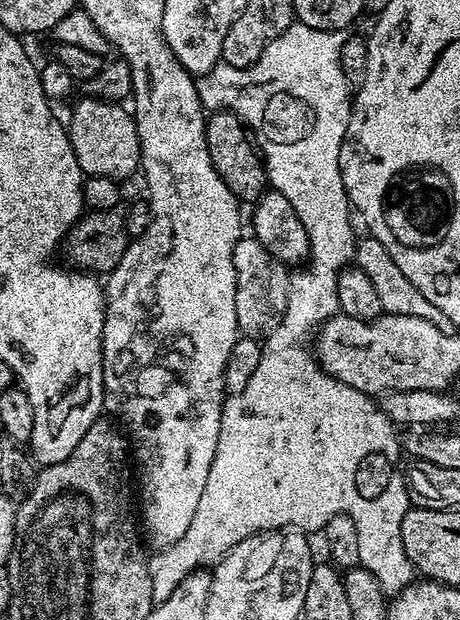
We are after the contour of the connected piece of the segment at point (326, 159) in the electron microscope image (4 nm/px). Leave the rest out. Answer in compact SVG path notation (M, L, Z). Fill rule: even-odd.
M294 22L286 31L278 34L278 38L274 38L274 42L270 42L270 46L266 46L266 50L262 50L260 57L250 66L235 68L234 66L221 62L196 80L198 98L203 102L205 109L211 110L212 112L233 112L240 119L240 123L250 129L259 151L262 153L264 170L268 173L268 183L275 191L281 192L292 203L294 210L298 214L298 218L302 218L302 226L306 226L310 250L308 251L308 259L306 261L308 272L296 270L288 277L288 305L286 306L286 314L282 318L279 326L269 336L263 337L260 345L258 367L254 370L254 375L250 378L250 382L246 382L246 390L229 395L225 399L224 405L222 406L222 422L218 430L218 446L214 454L214 462L210 462L210 478L206 478L206 486L202 489L202 499L198 501L198 506L194 510L194 519L191 520L189 528L186 529L186 534L182 534L182 538L178 538L178 542L174 542L169 548L157 551L155 553L157 556L155 557L153 555L148 561L148 573L150 574L150 582L152 583L153 601L159 602L170 598L170 594L174 594L174 586L178 586L178 582L182 582L184 576L189 576L192 572L203 569L205 566L219 564L220 560L231 548L238 546L238 542L242 542L248 536L253 536L256 532L296 529L305 534L313 534L312 532L319 533L335 515L348 515L357 524L359 567L370 570L374 574L374 578L378 578L378 582L384 587L385 593L395 594L413 583L414 569L412 563L408 561L406 550L402 546L402 518L404 517L405 509L403 507L400 508L398 501L388 500L389 498L368 500L360 493L358 486L354 486L354 474L358 474L358 462L362 462L362 458L366 458L375 452L393 454L392 452L397 451L399 453L401 451L401 437L399 435L396 437L396 432L398 432L397 425L392 423L390 417L385 414L383 407L373 397L367 396L365 392L354 390L354 386L346 386L346 382L342 382L338 378L331 376L316 361L313 349L309 345L308 348L304 345L307 340L309 343L314 330L319 329L324 321L329 320L330 317L340 312L340 307L338 306L338 274L341 268L349 267L356 259L358 235L356 236L355 230L352 229L353 217L350 215L348 195L344 192L342 174L340 173L340 147L344 141L346 126L350 122L353 102L353 97L350 95L350 85L346 82L346 74L342 74L342 62L340 61L340 51L342 50L345 39L346 36L343 31L327 32L326 30L318 30L317 28L311 28L305 24Z

